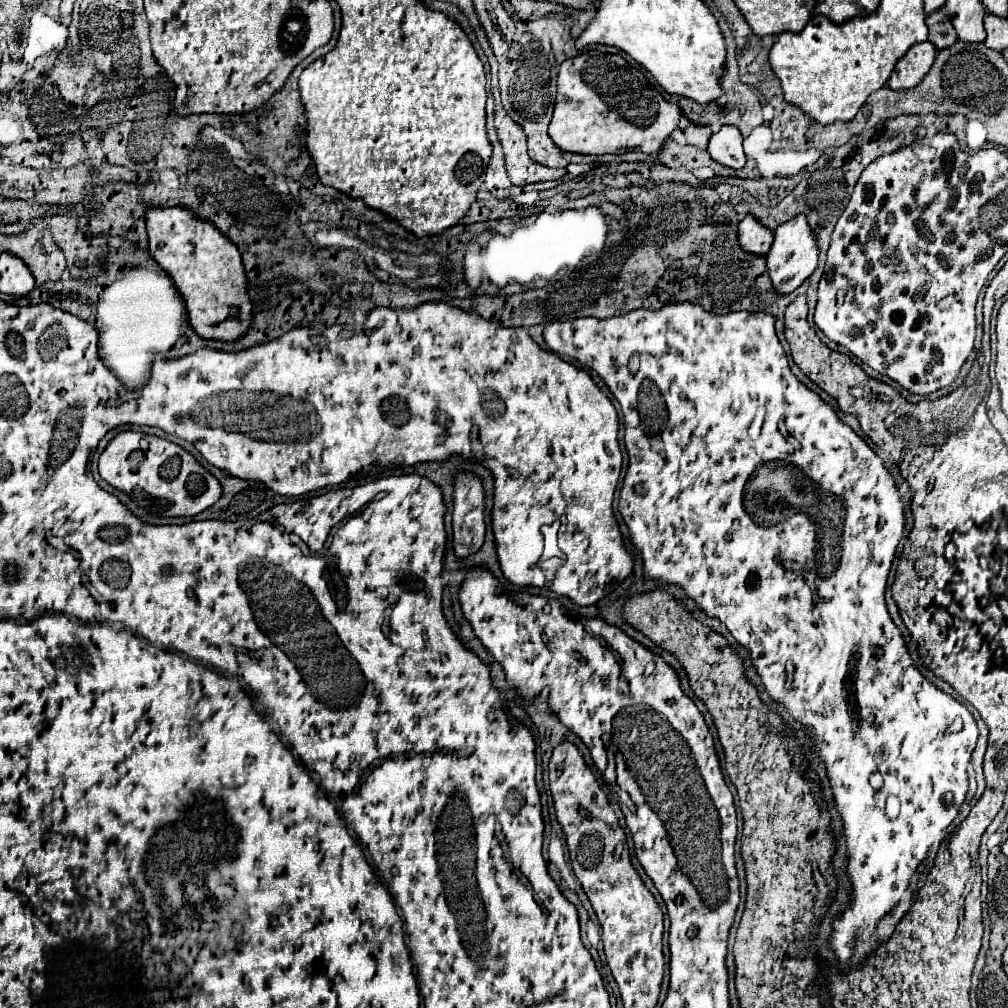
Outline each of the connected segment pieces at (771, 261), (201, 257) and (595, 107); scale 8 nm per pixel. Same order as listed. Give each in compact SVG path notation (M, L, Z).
M796 215L794 219L782 223L774 231L774 243L772 243L770 251L766 253L766 267L770 273L772 285L776 287L776 293L788 295L794 289L798 289L812 275L816 265L818 265L818 245L816 245L816 237L814 237L812 229L806 223L806 217Z
M184 207L150 209L146 213L150 253L172 277L186 303L188 323L202 339L236 341L252 325L252 299L248 297L246 273L238 247L230 243L212 223L194 217Z
M582 53L566 59L558 73L558 97L548 135L562 151L568 153L626 153L642 151L656 155L670 133L678 129L680 109L666 101L642 71L628 65L620 55Z

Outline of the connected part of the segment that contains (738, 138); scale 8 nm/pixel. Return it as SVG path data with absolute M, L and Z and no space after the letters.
M724 125L718 133L710 137L708 153L714 161L728 165L732 169L742 169L746 163L746 155L742 149L742 135L736 127Z

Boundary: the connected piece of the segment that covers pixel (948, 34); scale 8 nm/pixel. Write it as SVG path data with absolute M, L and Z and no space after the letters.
M942 9L936 11L936 15L930 15L930 17L926 19L926 23L928 23L928 29L930 29L928 41L930 41L938 51L940 51L940 49L946 49L946 47L952 47L952 45L958 41L956 31L954 31L950 19L946 19L946 15L944 15Z

